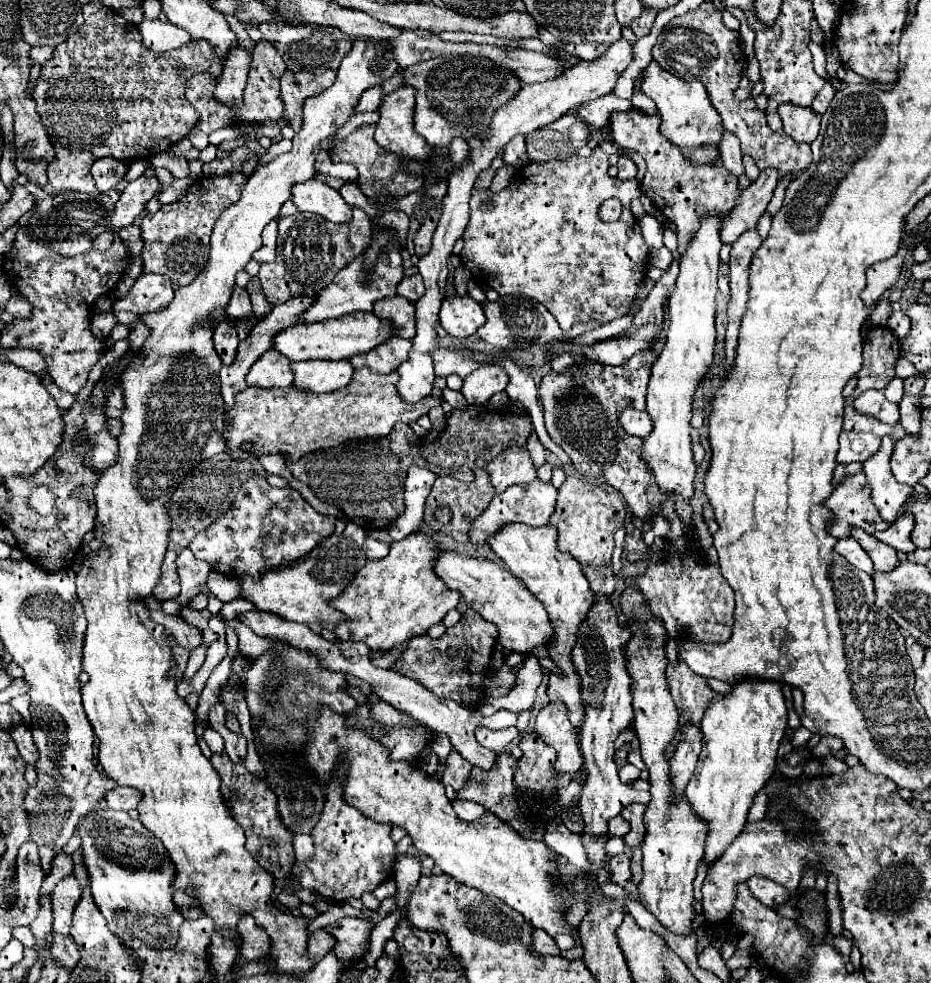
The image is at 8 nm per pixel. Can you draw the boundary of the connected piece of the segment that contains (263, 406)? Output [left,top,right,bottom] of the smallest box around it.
[225,367,443,461]

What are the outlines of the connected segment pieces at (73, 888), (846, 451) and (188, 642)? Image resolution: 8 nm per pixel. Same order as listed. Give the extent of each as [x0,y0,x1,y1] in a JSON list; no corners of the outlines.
[[51,875,81,935],[837,431,881,463],[145,597,203,651]]

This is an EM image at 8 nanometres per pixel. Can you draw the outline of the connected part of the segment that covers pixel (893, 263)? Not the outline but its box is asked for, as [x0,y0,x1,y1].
[861,241,911,305]

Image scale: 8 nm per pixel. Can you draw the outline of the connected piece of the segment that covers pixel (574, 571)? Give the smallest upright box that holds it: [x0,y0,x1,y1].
[489,523,595,729]

